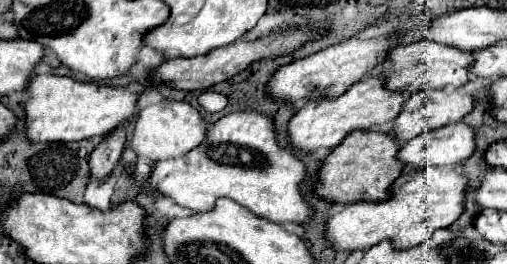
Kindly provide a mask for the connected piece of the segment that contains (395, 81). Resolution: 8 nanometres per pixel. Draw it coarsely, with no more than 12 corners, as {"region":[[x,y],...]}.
{"region":[[399,44],[379,66],[389,90],[463,86],[469,52]]}

